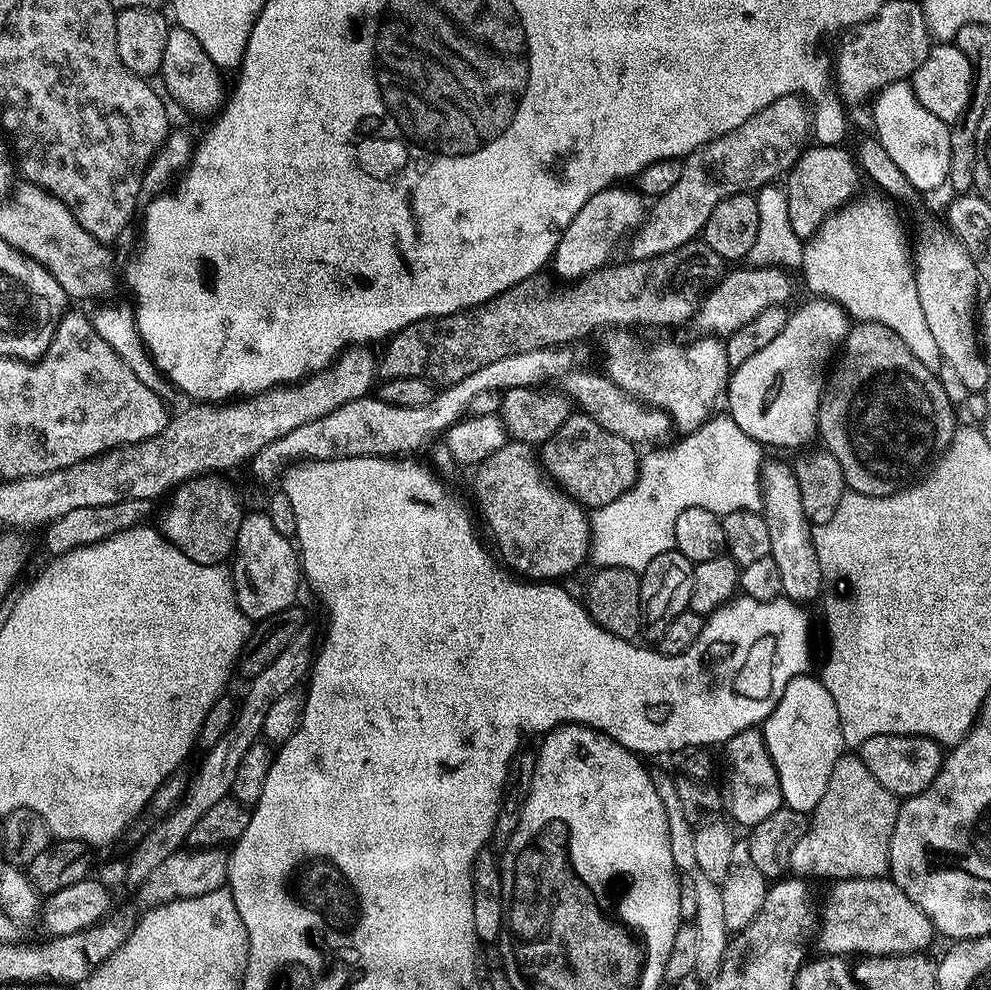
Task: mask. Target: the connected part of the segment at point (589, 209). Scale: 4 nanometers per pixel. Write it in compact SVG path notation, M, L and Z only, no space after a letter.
M628 186L603 188L598 194L591 196L586 206L582 206L582 210L574 214L574 222L566 226L550 261L550 268L553 268L564 282L576 282L581 277L589 276L605 267L611 261L608 259L615 254L620 239L628 235L631 237L644 224L645 197L635 187L624 187Z

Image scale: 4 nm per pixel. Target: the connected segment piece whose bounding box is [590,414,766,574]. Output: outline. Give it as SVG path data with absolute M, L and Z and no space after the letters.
M727 414L713 415L700 428L695 428L693 432L681 435L681 440L674 448L663 448L657 450L648 450L643 453L640 462L640 474L636 479L636 484L629 492L622 494L618 498L614 498L614 502L610 502L601 508L591 509L590 523L592 526L592 547L590 549L591 559L601 568L628 568L634 573L643 572L646 566L650 566L650 562L654 562L654 558L658 558L658 554L666 554L673 551L676 547L674 542L674 522L678 522L678 514L682 514L682 510L687 508L705 508L711 512L715 512L717 516L723 518L731 512L760 512L764 507L764 489L761 483L762 465L765 463L766 456L763 456L762 446L754 438L750 438L748 434L740 426L738 422L734 422L732 417Z

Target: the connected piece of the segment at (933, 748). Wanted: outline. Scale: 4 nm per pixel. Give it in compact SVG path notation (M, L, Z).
M877 731L860 744L858 755L866 770L886 786L897 798L922 794L940 773L946 755L945 749L929 736L899 736L893 732Z

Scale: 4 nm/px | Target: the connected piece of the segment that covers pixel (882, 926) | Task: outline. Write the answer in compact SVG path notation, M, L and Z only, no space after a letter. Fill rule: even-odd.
M891 879L842 880L835 885L836 894L830 906L826 922L819 927L818 940L825 953L849 954L848 952L865 952L865 957L873 956L915 956L928 950L932 938L936 936L932 920L899 886Z

